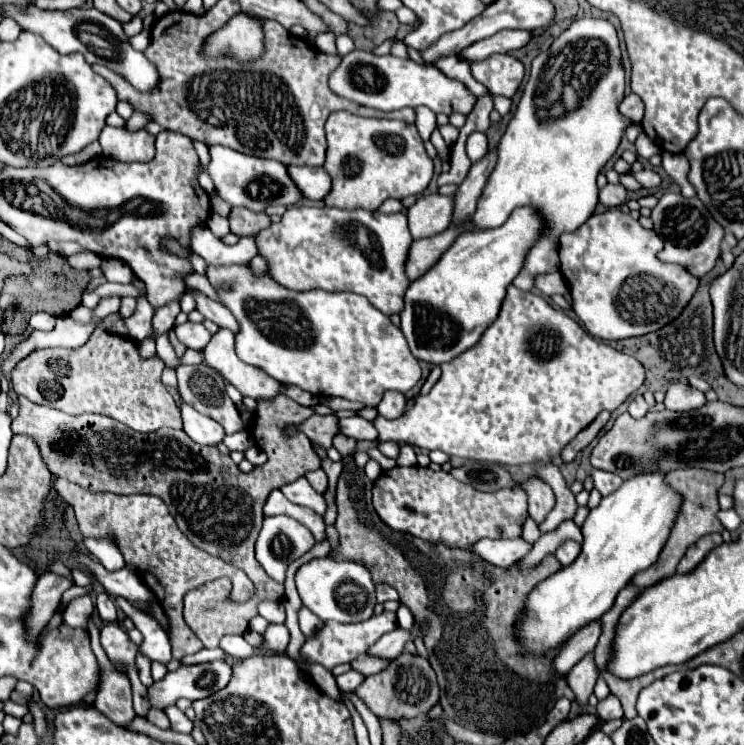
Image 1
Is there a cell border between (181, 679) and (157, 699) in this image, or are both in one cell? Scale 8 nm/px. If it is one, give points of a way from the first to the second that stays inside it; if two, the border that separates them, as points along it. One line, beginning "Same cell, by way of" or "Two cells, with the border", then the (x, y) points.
Same cell, by way of (169, 692)

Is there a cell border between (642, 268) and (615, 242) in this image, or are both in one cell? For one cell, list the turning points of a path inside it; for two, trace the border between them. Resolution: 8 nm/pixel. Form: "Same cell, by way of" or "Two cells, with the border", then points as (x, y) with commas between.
Same cell, by way of (633, 251)

